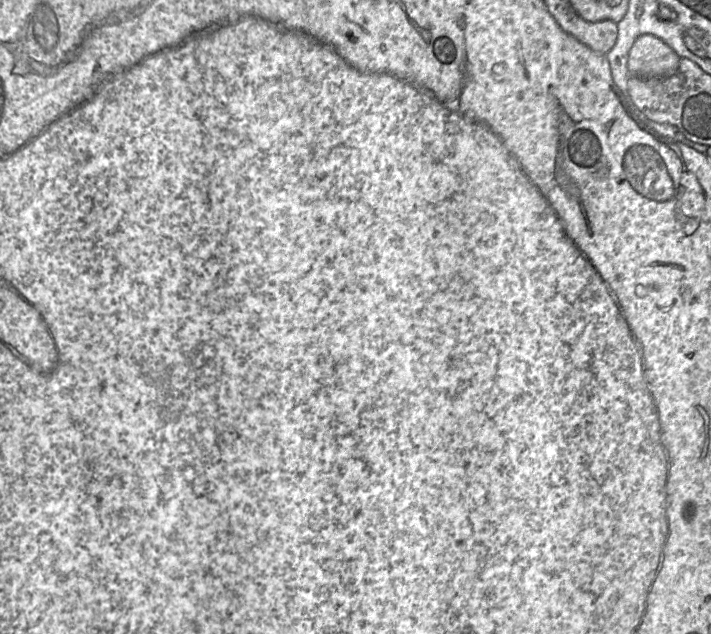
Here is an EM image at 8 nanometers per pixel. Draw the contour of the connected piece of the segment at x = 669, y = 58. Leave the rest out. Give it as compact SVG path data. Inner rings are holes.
M644 34L636 39L629 51L629 74L641 78L670 76L677 71L680 59L660 38Z

